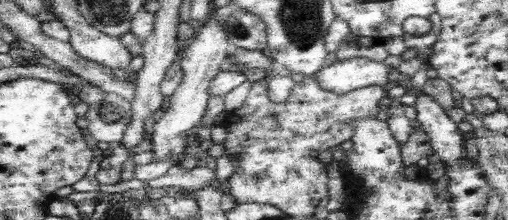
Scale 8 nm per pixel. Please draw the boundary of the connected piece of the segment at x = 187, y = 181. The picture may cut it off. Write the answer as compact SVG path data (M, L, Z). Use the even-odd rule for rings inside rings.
M180 164L172 165L161 177L148 180L147 184L152 188L178 188L187 192L196 192L213 184L218 183L216 171L204 166L195 166L194 168L184 168Z

